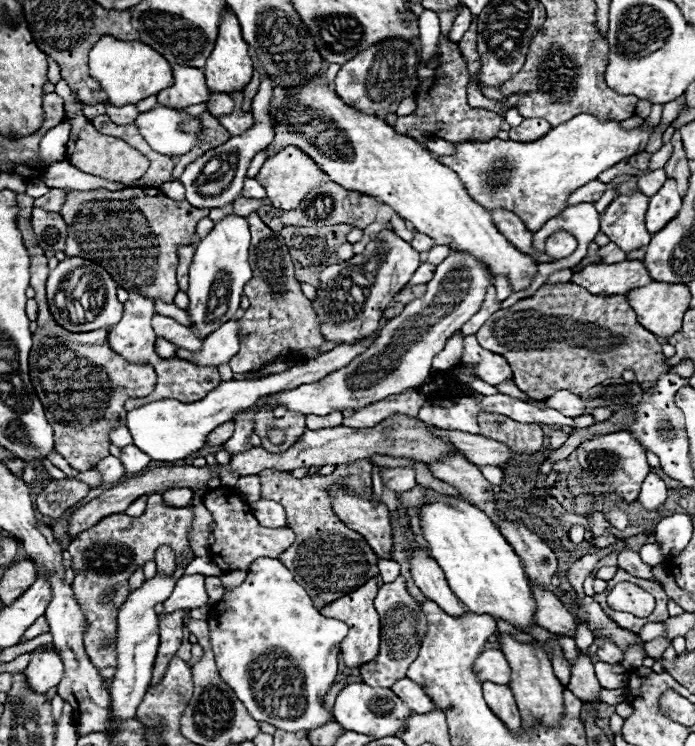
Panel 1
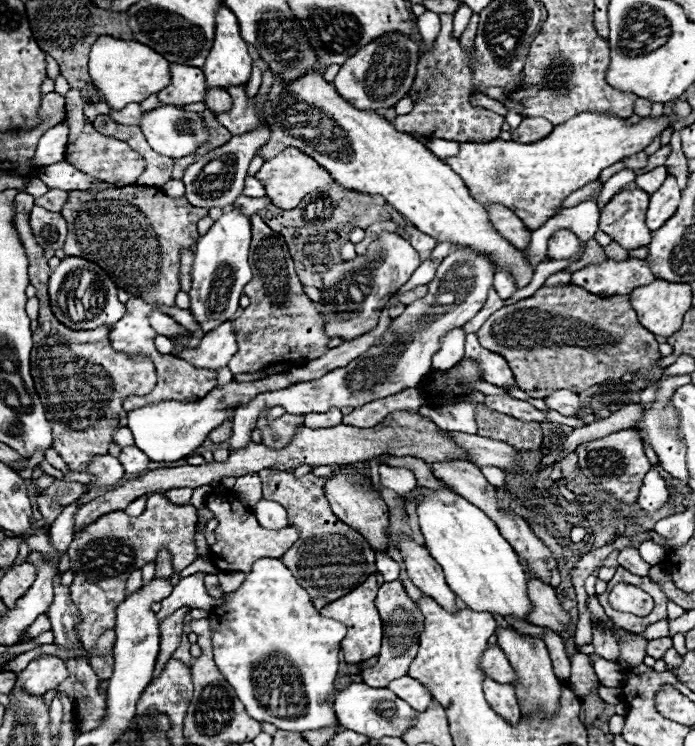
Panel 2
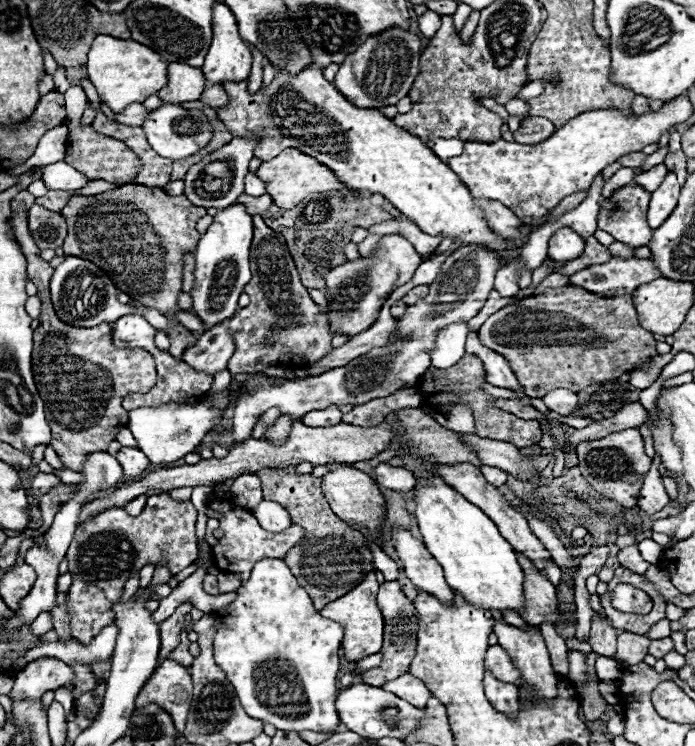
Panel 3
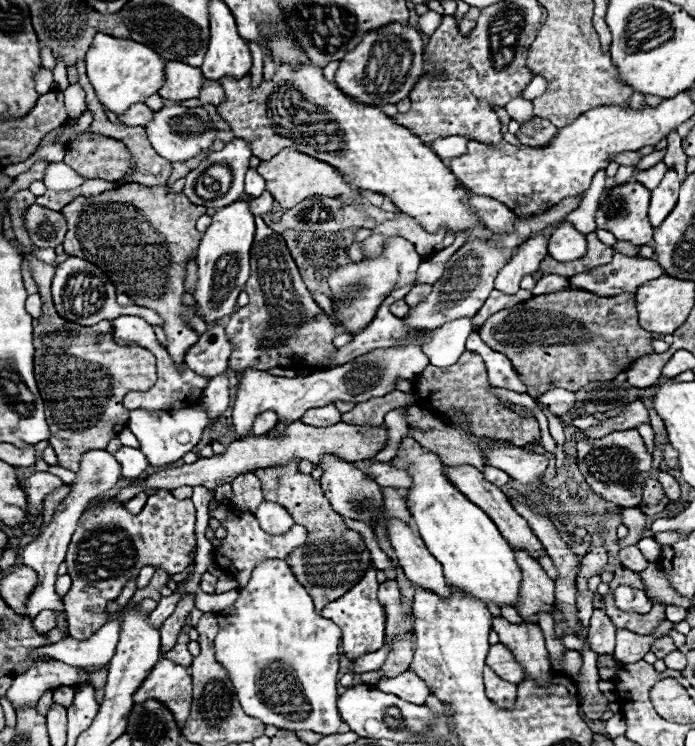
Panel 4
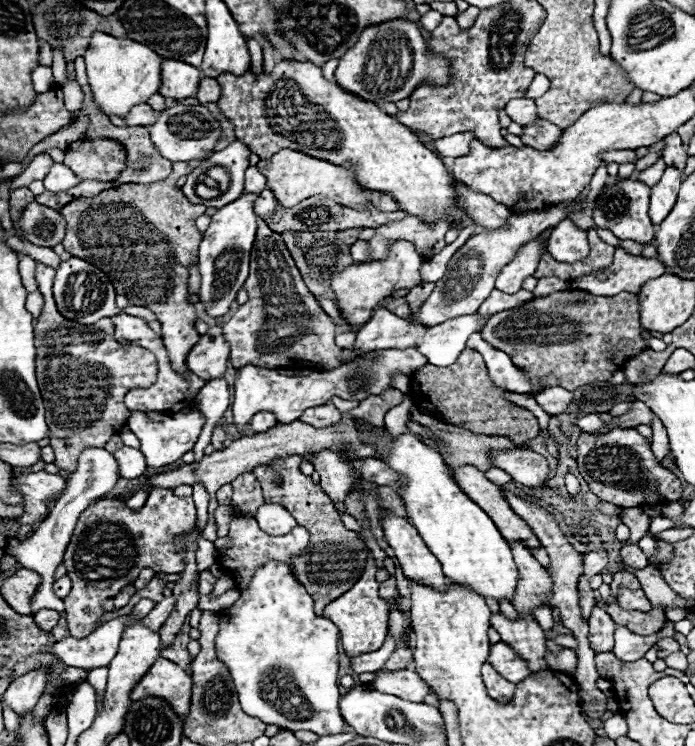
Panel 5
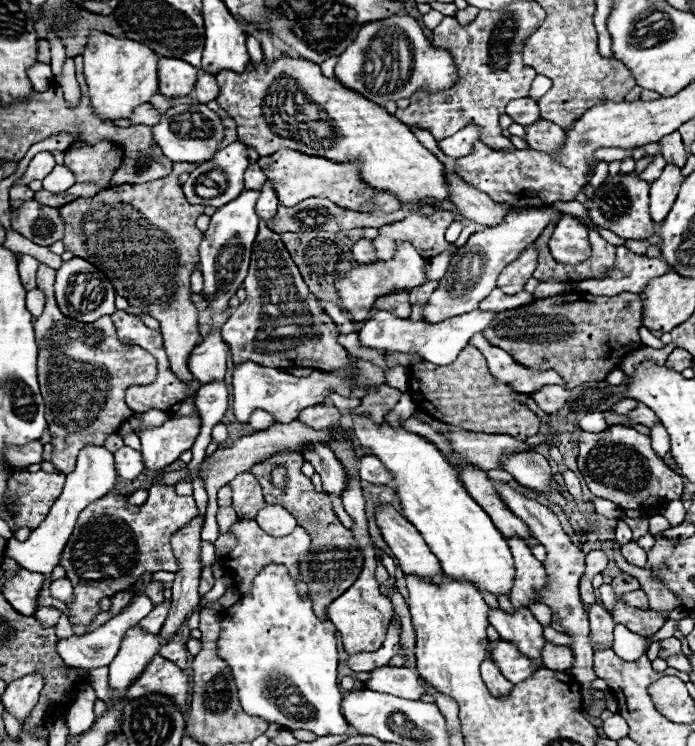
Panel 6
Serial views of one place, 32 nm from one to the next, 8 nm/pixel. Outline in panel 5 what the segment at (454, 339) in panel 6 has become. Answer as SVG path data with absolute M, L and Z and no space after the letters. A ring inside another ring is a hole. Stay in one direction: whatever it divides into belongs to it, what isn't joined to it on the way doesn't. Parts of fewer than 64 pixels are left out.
M376 308L374 316L358 330L356 334L356 350L368 352L368 350L388 350L388 348L412 348L416 346L416 350L420 350L430 364L434 366L450 366L452 362L456 362L456 358L460 356L460 352L466 348L466 340L470 338L470 334L480 332L488 322L488 316L480 316L476 314L466 314L460 318L452 318L448 322L442 322L438 326L418 326L412 324L404 318L398 318L394 314L390 314L386 308Z

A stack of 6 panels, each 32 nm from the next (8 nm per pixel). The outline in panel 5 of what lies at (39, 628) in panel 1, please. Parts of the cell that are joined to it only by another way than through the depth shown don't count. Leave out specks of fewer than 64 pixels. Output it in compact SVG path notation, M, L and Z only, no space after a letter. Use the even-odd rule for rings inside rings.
M38 610L34 614L34 620L42 630L52 630L58 624L58 618L60 618L60 612L56 610Z

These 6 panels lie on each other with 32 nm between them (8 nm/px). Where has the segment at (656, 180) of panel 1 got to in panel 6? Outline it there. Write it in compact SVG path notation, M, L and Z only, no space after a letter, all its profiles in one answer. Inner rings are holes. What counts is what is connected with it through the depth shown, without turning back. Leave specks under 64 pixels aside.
M656 154L656 156L654 156L654 160L646 166L646 170L640 174L640 178L642 178L642 180L646 180L646 182L654 182L654 180L658 178L658 174L664 170L664 166L666 166L664 156L662 156L662 154Z

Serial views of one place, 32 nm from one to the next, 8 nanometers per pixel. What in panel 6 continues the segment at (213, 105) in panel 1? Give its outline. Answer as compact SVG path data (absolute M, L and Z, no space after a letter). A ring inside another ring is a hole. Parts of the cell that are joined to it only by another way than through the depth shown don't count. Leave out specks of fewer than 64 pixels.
M200 70L198 76L196 76L196 84L194 84L192 96L198 102L202 102L202 104L206 104L210 100L216 100L216 96L218 96L218 84L216 84L214 76L208 74L208 72L204 72L204 70Z

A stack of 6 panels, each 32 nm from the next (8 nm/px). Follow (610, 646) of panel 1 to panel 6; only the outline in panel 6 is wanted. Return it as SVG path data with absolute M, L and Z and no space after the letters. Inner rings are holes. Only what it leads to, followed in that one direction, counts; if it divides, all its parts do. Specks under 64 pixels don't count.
M590 604L588 608L588 616L590 616L590 640L592 646L598 650L604 650L608 646L612 646L612 630L616 626L616 622L612 620L612 614L608 610L604 610L600 604Z

